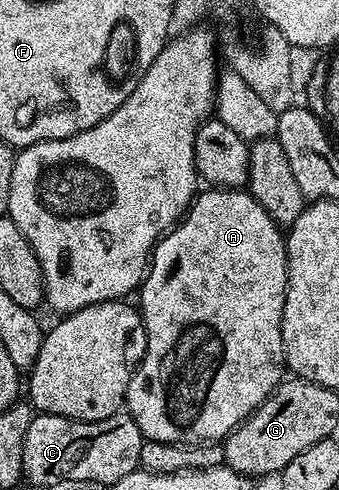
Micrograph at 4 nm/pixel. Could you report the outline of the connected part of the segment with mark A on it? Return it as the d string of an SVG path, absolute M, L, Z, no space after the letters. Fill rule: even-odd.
M207 188L187 207L186 214L177 225L168 230L155 243L147 273L137 291L138 309L141 311L142 329L147 329L147 351L143 363L132 373L127 389L126 413L137 424L137 428L149 442L168 442L169 444L206 444L218 442L227 437L235 427L240 426L253 411L266 400L285 378L285 359L283 356L283 337L281 320L285 308L287 291L287 240L284 231L257 204L257 200L243 188Z

